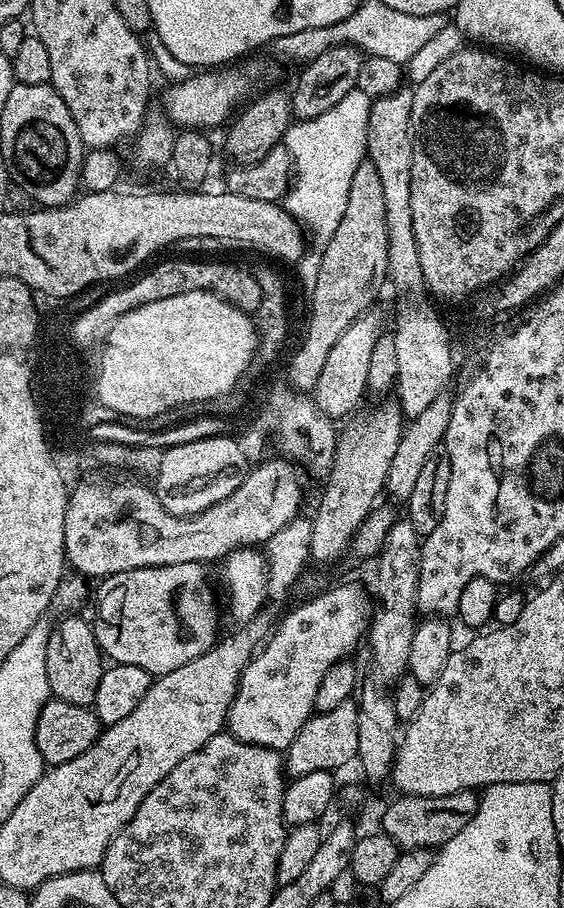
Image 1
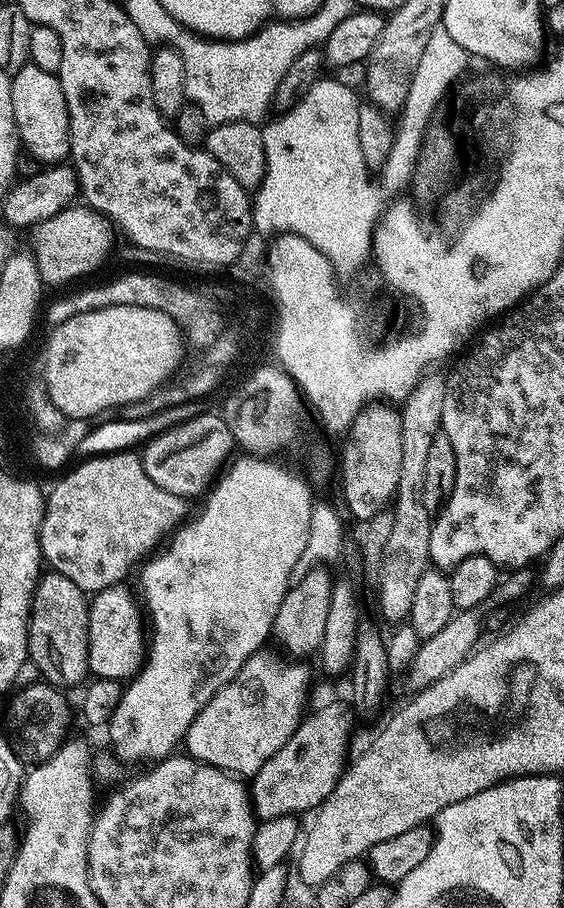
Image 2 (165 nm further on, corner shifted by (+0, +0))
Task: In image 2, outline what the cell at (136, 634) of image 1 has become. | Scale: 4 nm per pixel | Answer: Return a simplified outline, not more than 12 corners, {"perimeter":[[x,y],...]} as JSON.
{"perimeter":[[133,589],[88,605],[88,670],[127,682],[144,665],[146,624]]}

